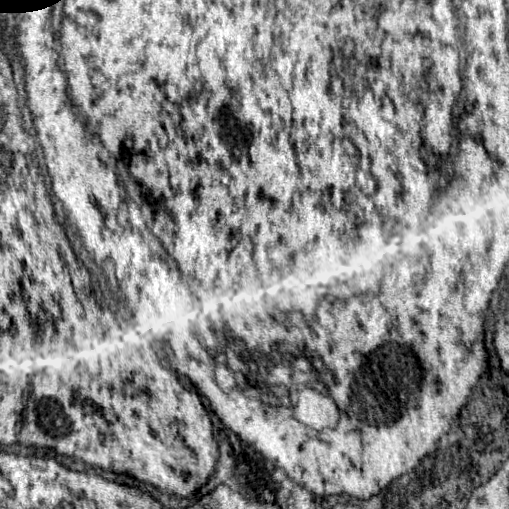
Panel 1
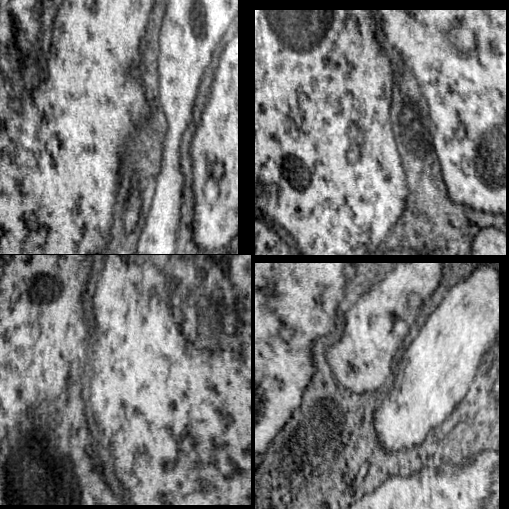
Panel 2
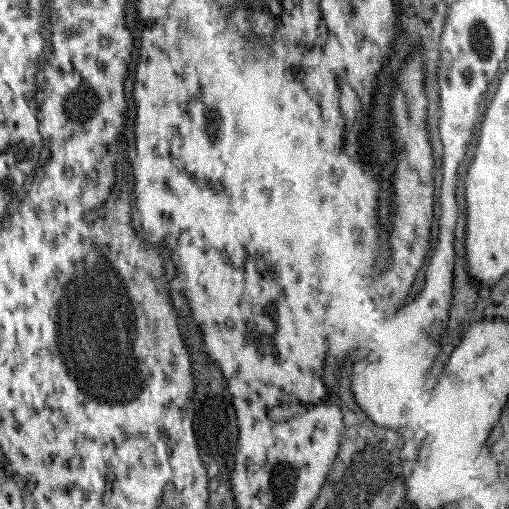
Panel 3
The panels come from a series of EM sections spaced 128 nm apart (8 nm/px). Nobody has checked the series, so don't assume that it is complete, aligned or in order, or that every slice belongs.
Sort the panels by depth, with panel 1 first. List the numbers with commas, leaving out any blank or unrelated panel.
1, 2, 3

